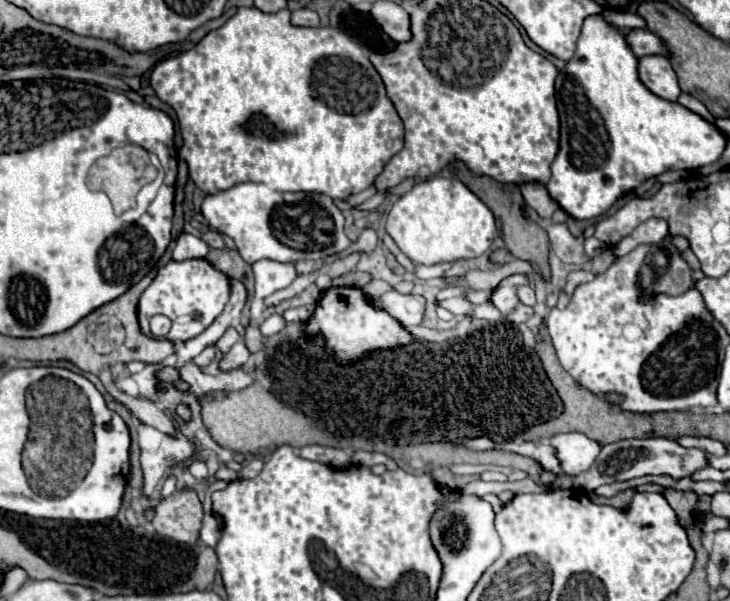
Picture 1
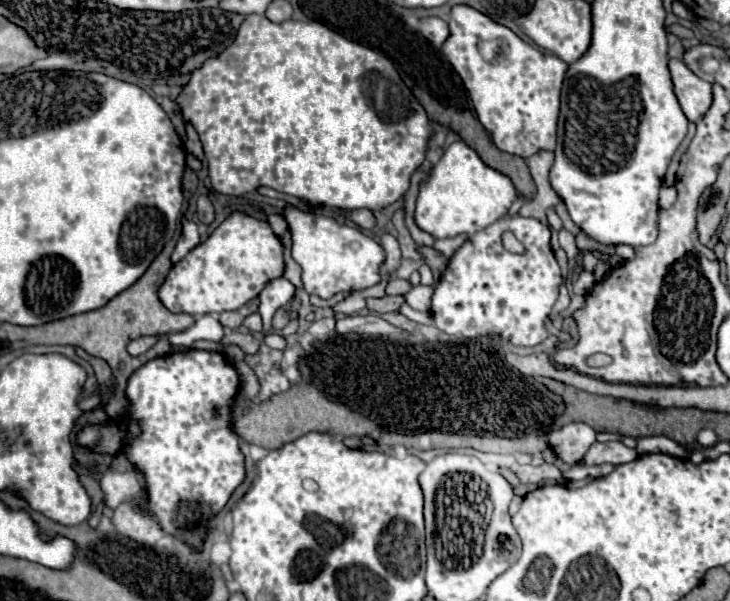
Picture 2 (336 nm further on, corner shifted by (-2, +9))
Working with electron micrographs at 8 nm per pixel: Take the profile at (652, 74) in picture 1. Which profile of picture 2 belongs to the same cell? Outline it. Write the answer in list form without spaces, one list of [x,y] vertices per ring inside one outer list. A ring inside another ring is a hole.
[[[670,60],[670,74],[680,106],[690,122],[698,122],[712,106],[712,84],[698,78],[682,60]]]

